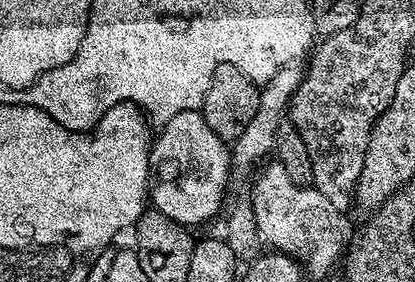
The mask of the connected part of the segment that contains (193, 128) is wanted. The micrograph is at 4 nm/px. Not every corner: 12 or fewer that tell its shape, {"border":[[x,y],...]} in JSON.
{"border":[[201,109],[161,123],[153,209],[181,226],[214,218],[231,147]]}

